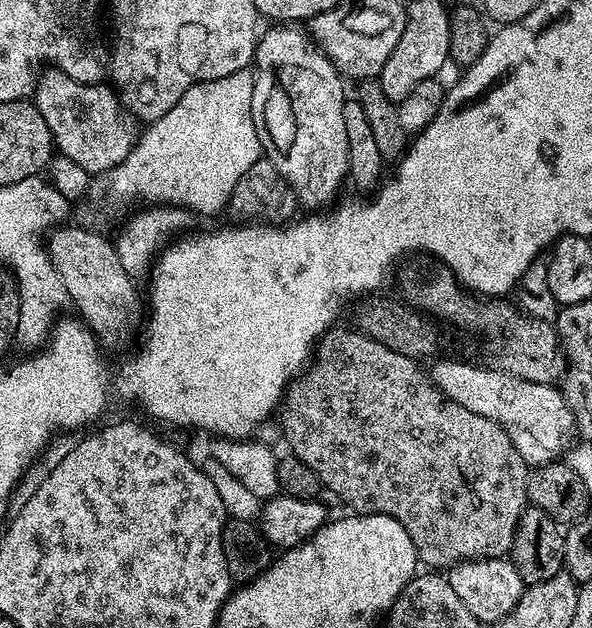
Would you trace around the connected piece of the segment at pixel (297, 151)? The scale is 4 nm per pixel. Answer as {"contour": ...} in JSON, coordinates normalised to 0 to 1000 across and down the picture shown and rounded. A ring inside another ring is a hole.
{"contour":[[[459,40],[453,51],[448,48],[438,57],[432,70],[432,91],[429,96],[429,118],[432,123],[432,135],[429,139],[429,161],[426,162],[426,178],[429,180],[429,193],[432,194],[432,210],[439,220],[439,232],[444,245],[449,248],[451,258],[459,260],[468,269],[470,275],[480,280],[486,288],[488,299],[495,311],[508,325],[514,323],[520,333],[547,333],[556,328],[554,322],[566,314],[574,304],[574,296],[581,291],[581,283],[586,287],[591,279],[591,229],[588,225],[588,204],[591,201],[591,189],[581,185],[581,132],[568,105],[547,86],[547,80],[541,70],[527,61],[519,48],[514,49],[512,41],[507,40]]]}

